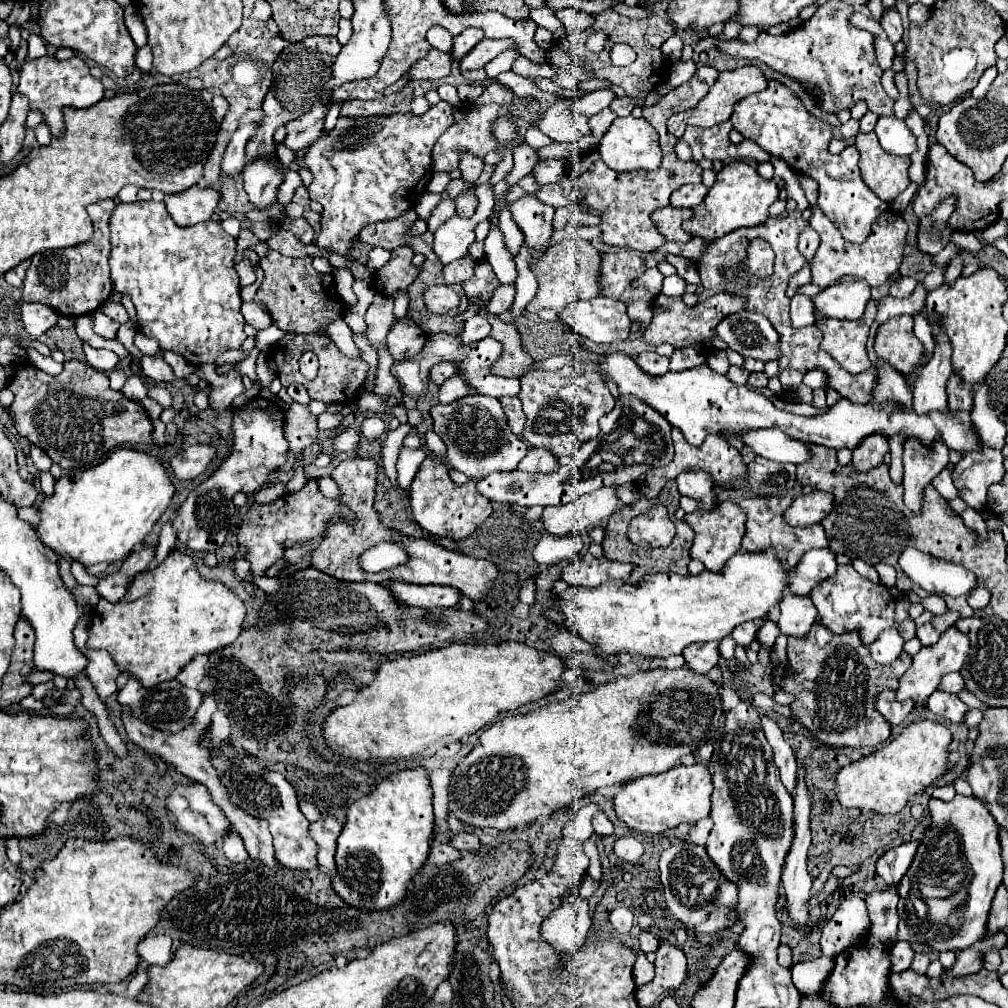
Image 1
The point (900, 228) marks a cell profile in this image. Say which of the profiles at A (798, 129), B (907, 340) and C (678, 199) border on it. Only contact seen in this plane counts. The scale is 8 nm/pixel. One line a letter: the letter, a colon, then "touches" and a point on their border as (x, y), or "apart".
A: touches (838, 229)
B: apart
C: apart

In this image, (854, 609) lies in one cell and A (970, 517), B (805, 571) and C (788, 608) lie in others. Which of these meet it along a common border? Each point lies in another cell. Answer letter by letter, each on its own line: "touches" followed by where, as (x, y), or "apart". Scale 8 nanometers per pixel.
A: apart
B: touches (824, 579)
C: touches (814, 605)

